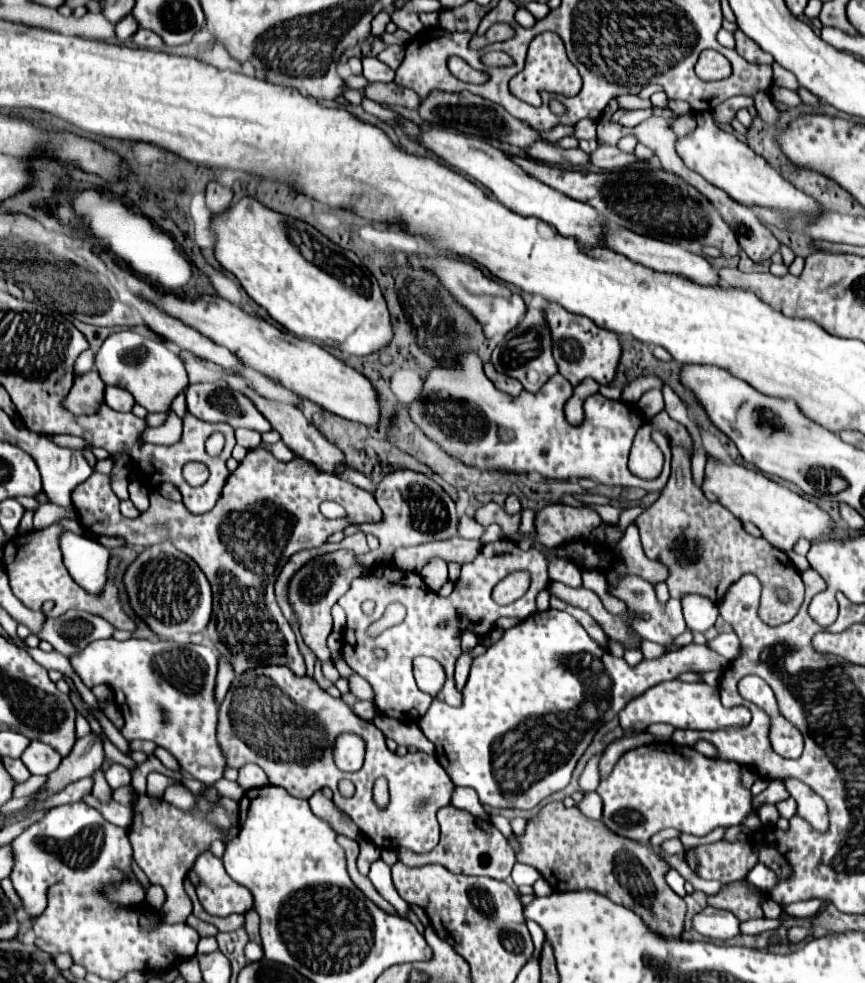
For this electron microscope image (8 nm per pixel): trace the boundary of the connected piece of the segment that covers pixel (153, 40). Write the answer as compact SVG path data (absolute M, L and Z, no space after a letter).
M138 29L132 39L134 39L136 47L144 47L144 49L158 49L162 45L162 39L158 39L158 35L154 35L152 31L146 31L146 29Z

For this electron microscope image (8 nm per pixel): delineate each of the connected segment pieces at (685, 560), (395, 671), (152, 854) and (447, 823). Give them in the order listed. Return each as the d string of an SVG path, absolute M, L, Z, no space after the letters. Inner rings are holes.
M674 445L672 475L668 485L660 493L658 501L646 507L642 515L634 521L640 535L644 535L642 541L648 559L656 559L668 569L666 585L670 597L684 599L686 595L696 593L710 599L712 603L720 603L726 597L732 583L740 579L740 575L754 573L758 579L762 579L766 591L772 591L774 587L786 587L792 593L790 603L770 605L770 615L767 615L767 599L760 598L760 619L768 625L782 625L794 619L804 601L804 583L798 569L784 551L768 543L764 537L756 539L744 533L740 519L734 517L724 505L708 501L702 487L694 485L690 463L692 453L686 451L686 447L682 445ZM650 535L656 535L656 539L652 539Z
M500 539L500 541L484 545L480 555L472 563L462 565L462 575L470 575L470 579L456 581L452 595L444 599L438 593L426 589L420 575L400 571L394 565L378 563L374 579L356 579L352 583L352 589L338 599L338 605L346 611L346 617L348 617L346 631L342 635L342 643L344 643L342 657L350 665L352 671L360 673L360 677L364 677L370 683L370 687L374 691L374 705L380 711L380 715L384 715L384 717L390 717L396 721L418 719L432 705L434 697L422 693L416 687L416 681L412 677L412 661L418 655L434 657L446 669L446 689L442 689L438 693L438 699L448 705L458 707L458 705L462 705L462 695L460 695L458 687L454 685L454 663L456 663L458 655L462 653L460 651L462 631L470 629L476 635L484 637L492 631L494 621L502 615L510 615L516 619L526 619L526 617L534 615L536 613L536 593L550 581L546 569L548 569L546 553L540 553L534 547L530 551L520 551L514 541ZM516 571L530 573L530 587L524 597L516 599L508 607L502 607L492 599L492 589L496 587L496 583L500 583L504 577L508 577L510 573L516 573ZM390 579L398 579L398 583L394 583ZM366 599L376 603L376 607L370 615L366 615L362 609L362 603ZM390 603L402 603L406 607L406 619L400 625L388 627L378 637L368 637L366 627L372 621L380 619L384 613L384 607L388 607ZM440 623L446 623L446 627L441 628ZM376 649L384 649L386 657L378 657ZM412 709L414 709L414 713L408 713Z
M212 785L196 793L196 797L202 797L210 803L208 813L202 811L198 801L190 811L182 811L172 803L166 803L164 799L152 795L136 795L132 805L134 817L132 825L128 827L128 837L134 849L134 861L148 875L150 883L164 887L166 901L160 909L160 915L162 919L166 919L166 923L184 923L192 913L192 901L184 891L184 879L194 867L196 859L202 853L210 851L212 841L224 841L236 823L236 813L220 805L222 795Z
M444 807L442 811L438 811L438 823L440 823L440 843L436 845L434 851L426 853L426 855L414 855L412 851L406 849L398 849L398 859L404 861L406 865L422 865L422 863L438 863L442 867L446 867L450 873L462 873L462 875L484 875L484 877L492 877L492 879L508 879L510 871L516 863L514 851L508 845L506 837L490 823L484 819L478 819L474 815L470 815L468 811L456 809L456 807Z

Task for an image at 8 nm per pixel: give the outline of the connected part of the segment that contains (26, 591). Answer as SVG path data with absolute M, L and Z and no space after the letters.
M50 525L50 527L40 529L40 531L18 533L14 539L10 539L6 543L6 547L4 547L4 565L6 565L6 573L8 573L10 587L12 587L14 595L26 607L30 607L34 611L40 611L42 603L48 601L48 599L52 599L54 601L54 609L48 613L48 617L58 617L58 615L66 613L68 609L84 609L88 613L96 613L96 615L104 617L116 629L134 631L136 625L122 611L122 607L118 603L118 591L112 585L112 581L106 583L104 593L100 597L88 595L86 591L82 591L82 587L78 587L74 583L74 579L70 577L68 569L62 563L62 553L60 553L60 547L58 547L58 535L60 533L62 533L62 527Z

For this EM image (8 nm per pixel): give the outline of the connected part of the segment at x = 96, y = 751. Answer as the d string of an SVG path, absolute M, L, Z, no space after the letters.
M88 735L76 741L72 753L62 759L58 771L52 771L46 783L46 791L56 791L58 787L64 787L66 783L90 777L98 767L102 767L104 761L104 749L102 741L96 735Z

